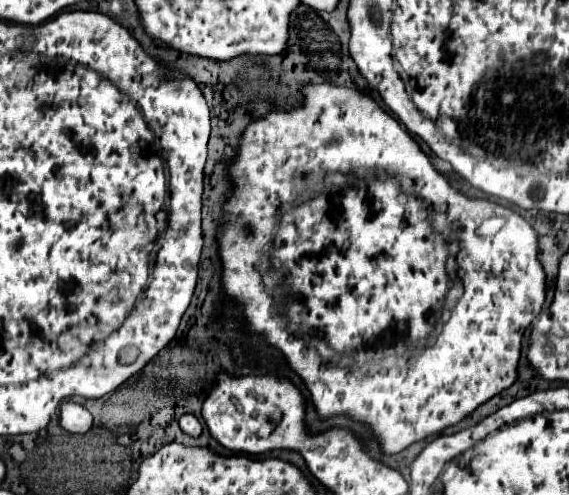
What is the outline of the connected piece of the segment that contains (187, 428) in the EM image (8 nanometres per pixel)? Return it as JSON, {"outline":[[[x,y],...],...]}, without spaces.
{"outline":[[[183,413],[181,419],[179,419],[179,425],[181,425],[181,429],[185,433],[189,433],[193,437],[199,437],[201,435],[201,429],[203,429],[201,423],[199,423],[199,419],[193,413]]]}

